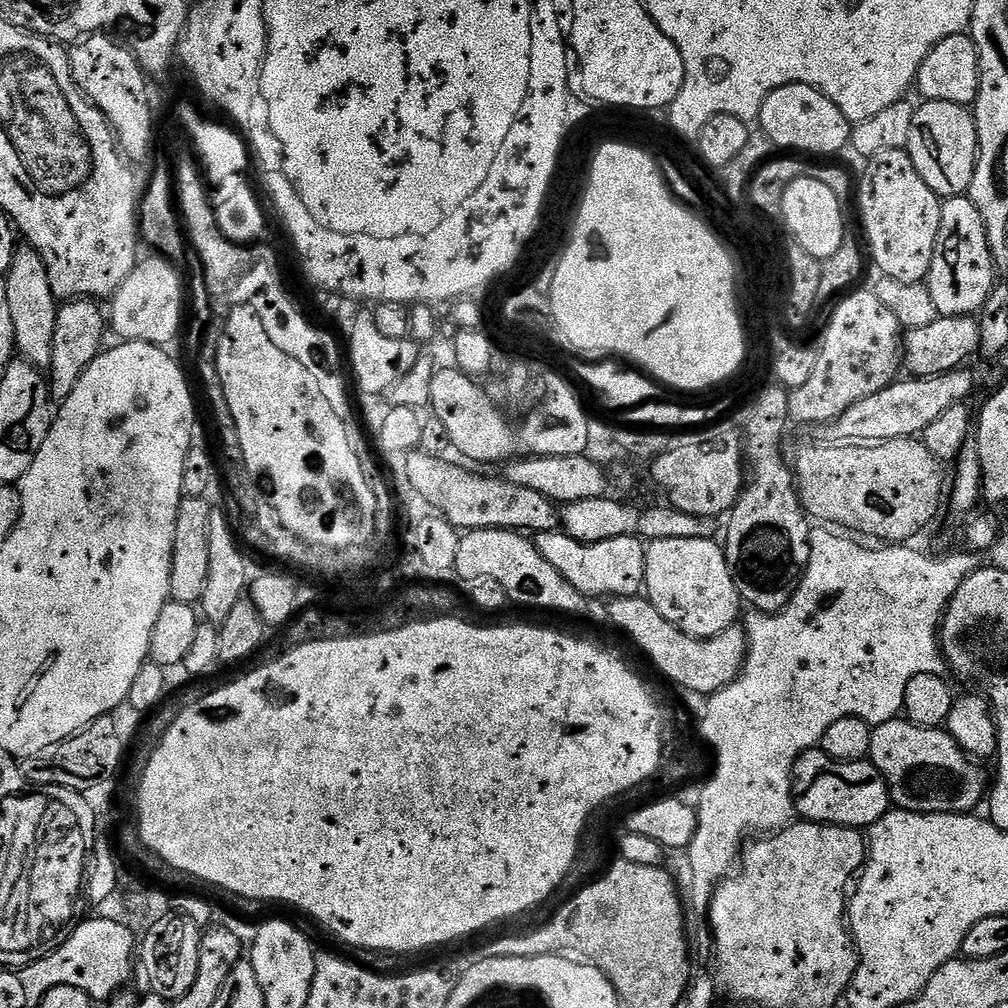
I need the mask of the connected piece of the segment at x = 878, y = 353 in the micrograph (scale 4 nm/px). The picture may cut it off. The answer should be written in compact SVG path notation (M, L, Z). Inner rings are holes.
M849 291L835 305L837 308L833 310L832 321L824 332L824 341L816 352L810 379L788 393L788 419L793 425L831 421L854 402L862 402L862 398L870 398L870 394L886 390L886 386L897 379L896 371L901 371L902 329L898 318L878 302L875 291L856 291Z

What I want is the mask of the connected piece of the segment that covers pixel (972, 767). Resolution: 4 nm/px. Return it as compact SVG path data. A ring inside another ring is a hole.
M907 718L877 724L872 730L868 755L870 763L883 774L888 783L891 803L907 812L968 814L976 810L980 799L982 804L990 788L989 777L987 780L980 769L983 767L973 757L965 754L943 727L919 728Z

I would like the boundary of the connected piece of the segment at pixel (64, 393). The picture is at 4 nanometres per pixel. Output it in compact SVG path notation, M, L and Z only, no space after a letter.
M81 298L61 303L56 310L54 326L54 350L50 369L50 396L53 401L62 402L72 393L82 374L96 361L102 351L100 343L106 332L106 316L100 313L101 305L91 298Z

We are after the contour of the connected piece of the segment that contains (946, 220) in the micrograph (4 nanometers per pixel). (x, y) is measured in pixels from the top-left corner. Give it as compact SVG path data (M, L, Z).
M967 195L950 196L941 203L942 222L938 226L938 242L934 250L934 262L928 271L927 285L930 298L934 298L934 306L941 316L972 316L983 309L988 295L997 287L996 271L998 265L992 258L988 245L988 235L982 214L978 214L978 206L969 200Z

